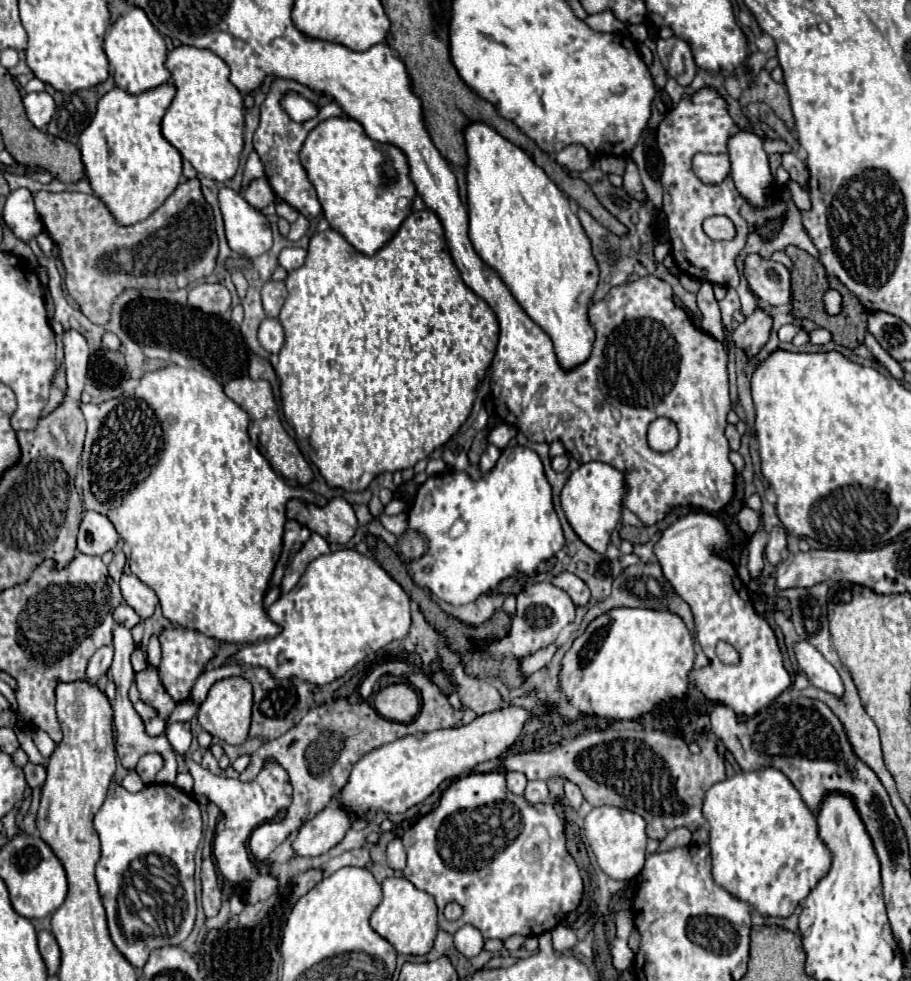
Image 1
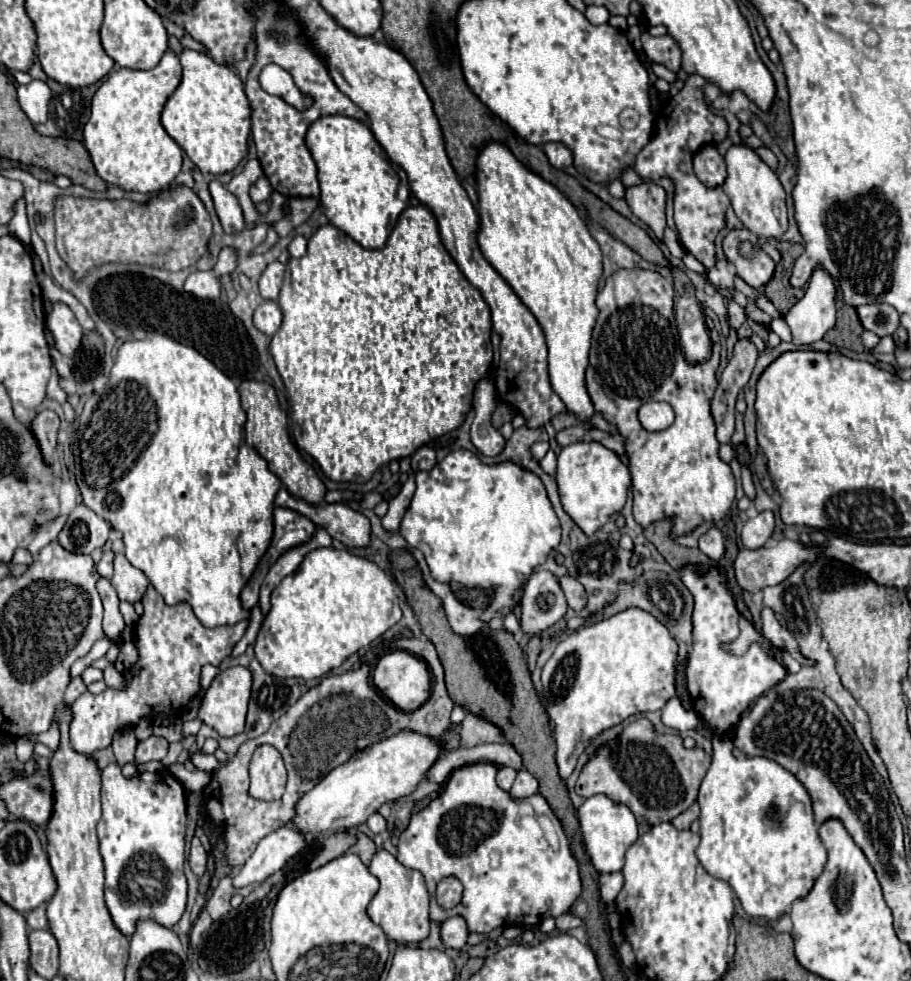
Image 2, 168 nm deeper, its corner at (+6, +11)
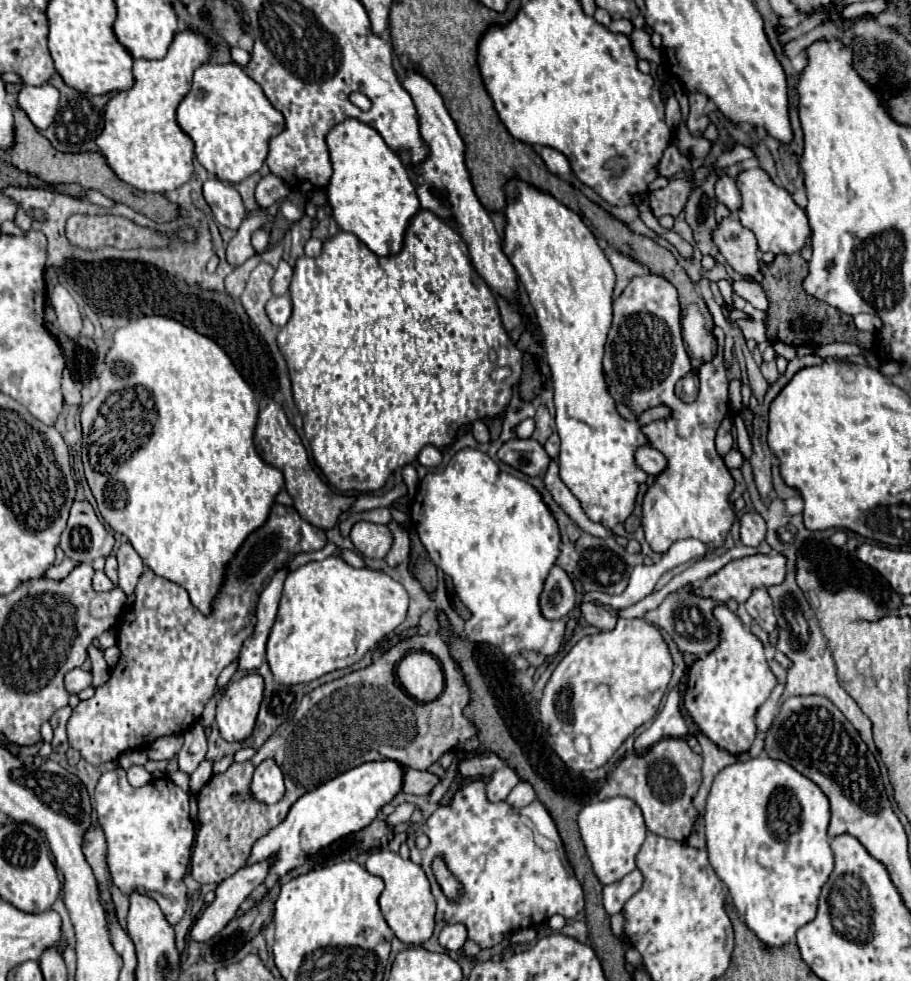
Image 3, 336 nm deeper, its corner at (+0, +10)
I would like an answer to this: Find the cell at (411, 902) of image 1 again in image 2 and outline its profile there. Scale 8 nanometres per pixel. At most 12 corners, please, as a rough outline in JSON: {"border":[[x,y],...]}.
{"border":[[378,850],[368,870],[380,890],[368,916],[398,944],[430,932],[418,870]]}

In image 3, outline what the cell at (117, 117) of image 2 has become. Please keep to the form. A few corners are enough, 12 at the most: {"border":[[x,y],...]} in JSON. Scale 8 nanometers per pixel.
{"border":[[184,29],[162,61],[136,59],[96,143],[140,191],[190,181],[176,107],[210,41]]}

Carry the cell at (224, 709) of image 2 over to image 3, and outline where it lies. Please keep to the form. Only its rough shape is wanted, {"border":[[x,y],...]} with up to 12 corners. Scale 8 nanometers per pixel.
{"border":[[264,679],[228,683],[216,707],[226,741],[252,733]]}

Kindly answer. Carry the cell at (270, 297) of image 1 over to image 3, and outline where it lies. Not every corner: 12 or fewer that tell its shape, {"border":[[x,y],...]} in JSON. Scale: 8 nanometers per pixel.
{"border":[[280,261],[272,277],[272,293],[286,295],[292,267]]}

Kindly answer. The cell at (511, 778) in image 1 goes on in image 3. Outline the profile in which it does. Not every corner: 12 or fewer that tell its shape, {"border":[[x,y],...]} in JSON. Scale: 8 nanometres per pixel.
{"border":[[512,767],[488,779],[488,799],[504,801],[520,777]]}

